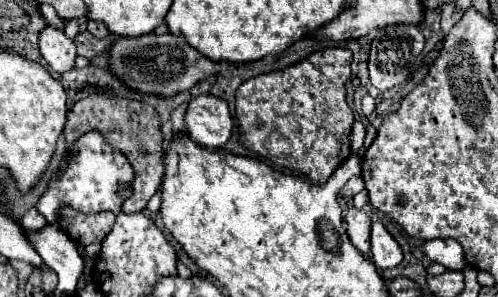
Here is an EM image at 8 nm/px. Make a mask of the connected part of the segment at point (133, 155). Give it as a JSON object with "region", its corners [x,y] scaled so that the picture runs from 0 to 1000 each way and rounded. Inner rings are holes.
{"region":[[[187,313],[163,340],[151,347],[151,360],[139,374],[135,414],[131,414],[131,468],[135,495],[151,502],[155,468],[175,441],[199,441],[211,455],[215,481],[227,495],[239,495],[259,549],[271,569],[271,609],[267,609],[267,657],[255,677],[255,717],[275,717],[295,697],[295,677],[311,657],[315,630],[323,623],[327,596],[327,515],[331,515],[331,468],[323,441],[319,394],[303,354],[291,354],[279,340],[243,333],[223,313]]]}

